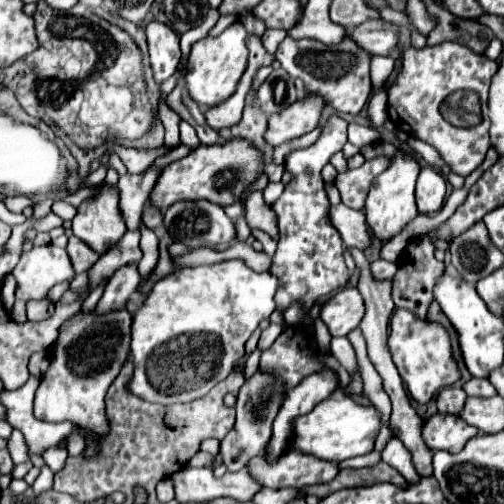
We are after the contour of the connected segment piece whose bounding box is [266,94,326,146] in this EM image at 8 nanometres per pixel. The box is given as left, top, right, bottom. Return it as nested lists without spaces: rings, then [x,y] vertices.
[[[308,94],[306,98],[292,102],[286,110],[270,116],[266,140],[274,146],[280,146],[286,140],[298,138],[314,130],[320,122],[324,108],[326,100],[320,94]]]

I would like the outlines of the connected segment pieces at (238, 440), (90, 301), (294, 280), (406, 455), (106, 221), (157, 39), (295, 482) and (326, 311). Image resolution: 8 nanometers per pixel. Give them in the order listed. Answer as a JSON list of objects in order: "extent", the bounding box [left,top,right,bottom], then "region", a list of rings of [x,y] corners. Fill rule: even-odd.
[{"extent":[220,372,282,472],"region":[[[256,372],[254,378],[244,382],[236,402],[236,424],[230,430],[230,434],[226,434],[226,438],[220,442],[220,454],[224,458],[224,466],[230,472],[242,470],[254,456],[266,450],[266,444],[272,436],[272,422],[278,414],[280,404],[282,404],[282,382],[262,372]]]},{"extent":[80,286,104,314],"region":[[[100,286],[98,290],[94,290],[84,302],[82,302],[82,310],[80,310],[80,314],[84,312],[84,314],[88,314],[88,312],[92,312],[94,308],[96,308],[96,304],[98,304],[98,300],[100,300],[100,296],[102,296],[102,292],[104,292],[104,288]]]},{"extent":[272,116,350,330],"region":[[[332,116],[320,134],[320,138],[302,150],[294,150],[290,158],[286,158],[286,170],[294,174],[294,180],[286,184],[282,196],[272,204],[272,210],[278,218],[278,228],[280,228],[280,240],[278,240],[278,250],[272,258],[272,274],[278,276],[278,294],[276,294],[276,304],[278,308],[286,310],[290,302],[300,300],[304,302],[306,308],[306,318],[302,326],[308,330],[314,328],[312,320],[308,318],[310,306],[316,302],[316,298],[330,294],[332,290],[340,288],[342,284],[348,282],[350,272],[344,264],[344,244],[338,234],[338,230],[330,228],[326,210],[330,208],[330,202],[324,192],[324,182],[320,176],[320,170],[328,164],[330,156],[346,144],[346,122]]]},{"extent":[382,438,418,482],"region":[[[392,438],[388,442],[388,446],[384,448],[382,452],[382,460],[386,464],[390,464],[392,468],[396,468],[408,482],[418,482],[418,472],[414,468],[414,462],[412,462],[412,454],[410,450],[406,450],[406,446],[398,440],[398,438]]]},{"extent":[72,186,126,254],"region":[[[104,186],[96,198],[82,202],[72,220],[72,232],[96,254],[106,254],[126,232],[118,210],[118,188]]]},{"extent":[146,22,182,82],"region":[[[148,22],[146,36],[148,36],[154,78],[156,82],[164,82],[176,72],[178,60],[182,58],[178,34],[162,22]]]},{"extent":[248,448,340,488],"region":[[[294,448],[286,450],[274,464],[268,464],[264,456],[258,456],[248,468],[252,476],[266,488],[304,488],[310,484],[328,484],[340,472],[338,464],[302,454]]]},{"extent":[320,288,364,336],"region":[[[344,288],[336,292],[320,312],[320,318],[326,322],[332,336],[346,336],[354,330],[364,316],[364,300],[358,288]]]}]

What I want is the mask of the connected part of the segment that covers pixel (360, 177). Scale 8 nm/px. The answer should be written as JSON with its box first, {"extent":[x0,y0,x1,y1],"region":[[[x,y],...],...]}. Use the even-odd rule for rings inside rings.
{"extent":[336,156,390,210],"region":[[[376,156],[372,160],[366,160],[360,168],[356,170],[348,170],[338,174],[336,178],[336,188],[340,190],[342,202],[350,208],[360,210],[365,205],[370,184],[374,182],[374,178],[384,172],[390,166],[390,156]]]}

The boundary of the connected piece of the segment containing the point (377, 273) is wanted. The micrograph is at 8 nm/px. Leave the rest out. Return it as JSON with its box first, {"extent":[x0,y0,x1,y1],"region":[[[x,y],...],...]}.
{"extent":[370,260,396,280],"region":[[[376,260],[376,262],[372,262],[370,268],[372,268],[374,278],[378,278],[378,280],[390,280],[396,274],[396,264],[388,262],[388,260]]]}

